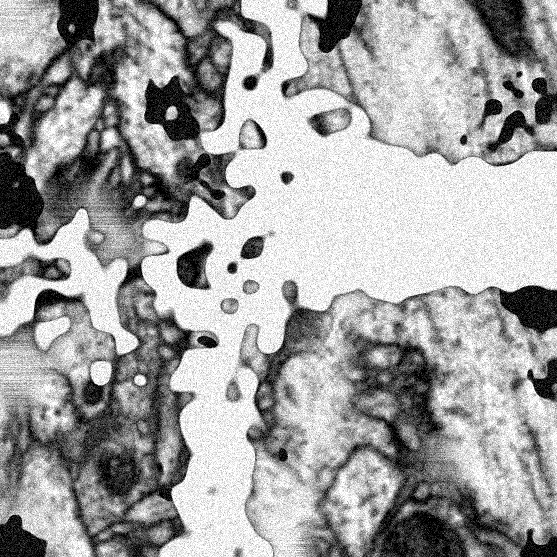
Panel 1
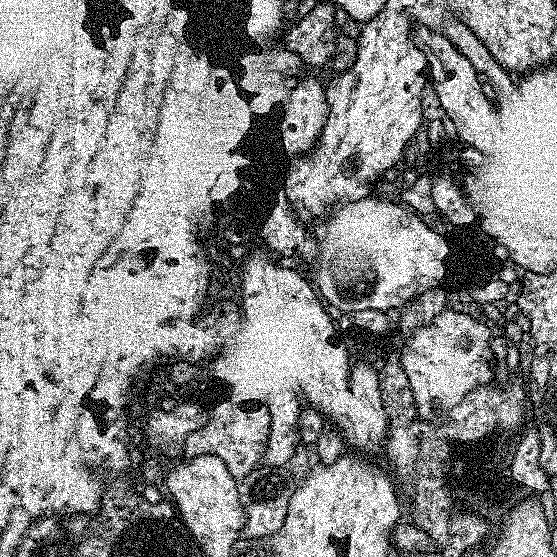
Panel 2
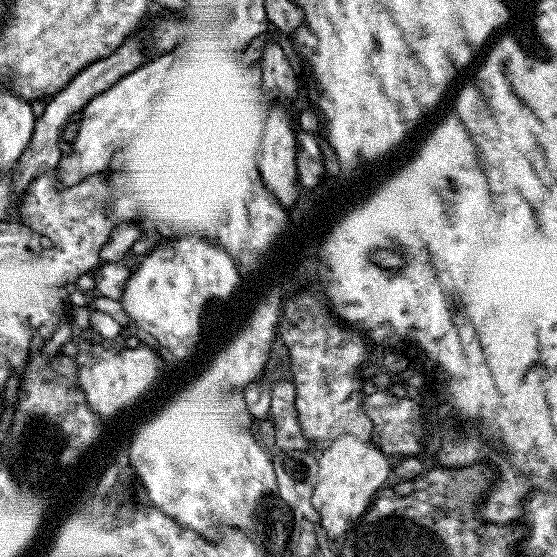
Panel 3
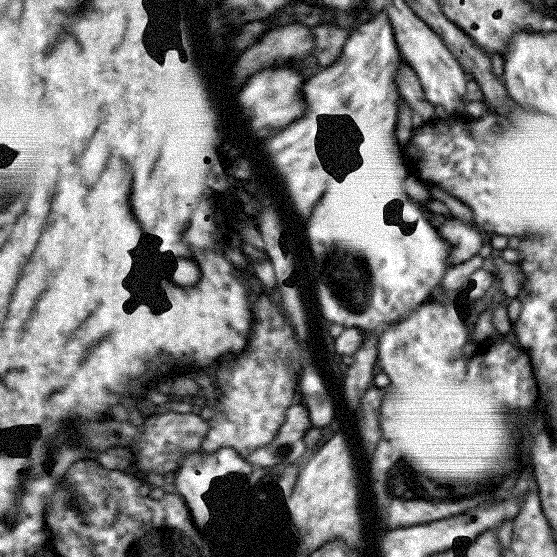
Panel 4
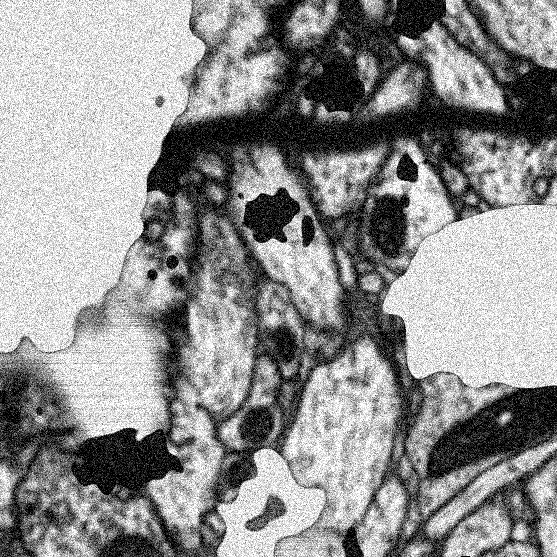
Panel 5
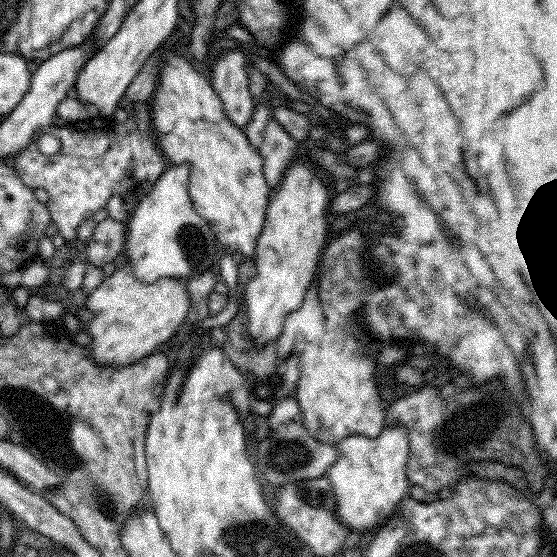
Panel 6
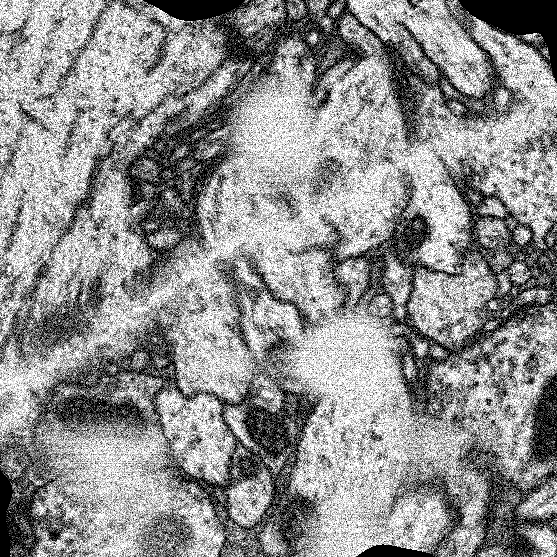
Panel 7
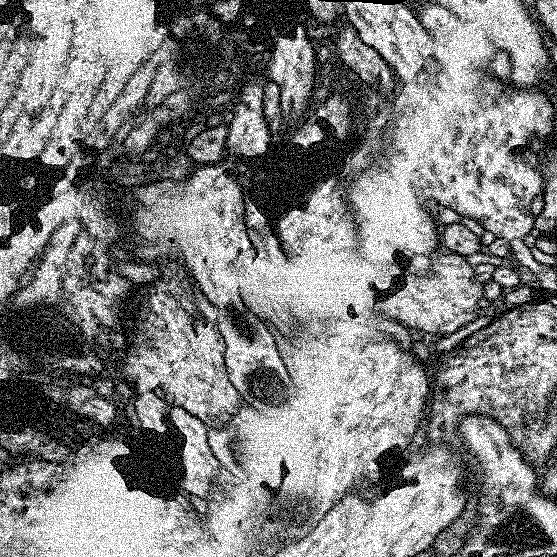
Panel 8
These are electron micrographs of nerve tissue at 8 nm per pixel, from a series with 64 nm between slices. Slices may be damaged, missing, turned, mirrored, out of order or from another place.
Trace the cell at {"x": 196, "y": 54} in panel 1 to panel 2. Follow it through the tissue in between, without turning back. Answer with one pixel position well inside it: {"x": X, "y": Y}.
{"x": 352, "y": 29}

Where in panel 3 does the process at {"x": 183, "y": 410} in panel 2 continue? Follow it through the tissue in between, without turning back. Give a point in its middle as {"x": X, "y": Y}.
{"x": 396, "y": 426}

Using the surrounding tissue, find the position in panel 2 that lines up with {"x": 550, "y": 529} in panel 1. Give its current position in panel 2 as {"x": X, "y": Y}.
{"x": 29, "y": 527}

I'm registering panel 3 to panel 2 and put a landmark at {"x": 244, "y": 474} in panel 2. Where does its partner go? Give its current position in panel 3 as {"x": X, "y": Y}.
{"x": 313, "y": 455}

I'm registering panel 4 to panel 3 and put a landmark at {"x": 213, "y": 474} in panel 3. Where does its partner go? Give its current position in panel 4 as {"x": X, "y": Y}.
{"x": 339, "y": 498}

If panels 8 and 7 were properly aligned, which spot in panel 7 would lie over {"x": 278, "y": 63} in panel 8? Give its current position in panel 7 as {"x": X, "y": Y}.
{"x": 274, "y": 58}

